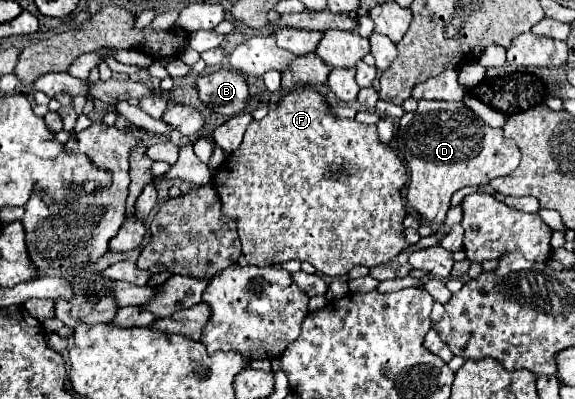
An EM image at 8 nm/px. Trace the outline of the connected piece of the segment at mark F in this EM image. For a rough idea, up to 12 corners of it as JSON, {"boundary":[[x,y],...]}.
{"boundary":[[311,87],[211,185],[239,265],[329,277],[409,247],[407,171]]}

